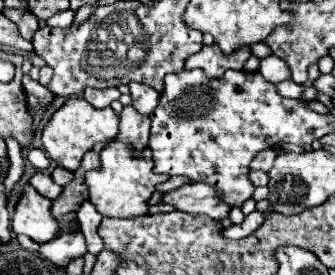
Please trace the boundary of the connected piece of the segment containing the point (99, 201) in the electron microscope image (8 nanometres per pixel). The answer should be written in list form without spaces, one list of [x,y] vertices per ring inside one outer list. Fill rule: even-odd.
[[[110,142],[102,152],[102,170],[92,170],[86,172],[86,184],[90,190],[90,202],[96,206],[96,210],[102,216],[112,216],[112,218],[132,218],[132,216],[142,216],[146,214],[148,198],[154,192],[154,186],[160,182],[166,182],[168,176],[154,174],[154,162],[152,162],[152,152],[150,148],[142,150],[140,158],[132,158],[132,146],[124,142]]]

